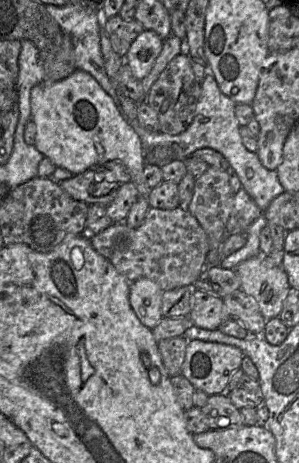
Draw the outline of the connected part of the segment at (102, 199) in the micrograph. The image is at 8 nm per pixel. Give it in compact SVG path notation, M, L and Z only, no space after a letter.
M88 169L70 179L61 181L59 185L75 200L89 205L107 206L115 198L120 183L108 182L102 172Z

